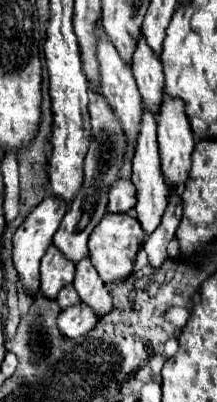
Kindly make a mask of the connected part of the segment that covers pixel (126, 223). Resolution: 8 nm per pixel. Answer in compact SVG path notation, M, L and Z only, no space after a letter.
M105 214L89 236L89 258L105 284L119 282L129 276L135 264L135 256L143 246L143 228L129 214Z

